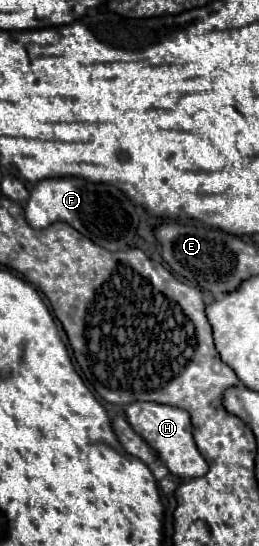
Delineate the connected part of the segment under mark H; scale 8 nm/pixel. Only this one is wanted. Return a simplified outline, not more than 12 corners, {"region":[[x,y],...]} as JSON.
{"region":[[133,402],[127,420],[179,478],[207,474],[185,410]]}

